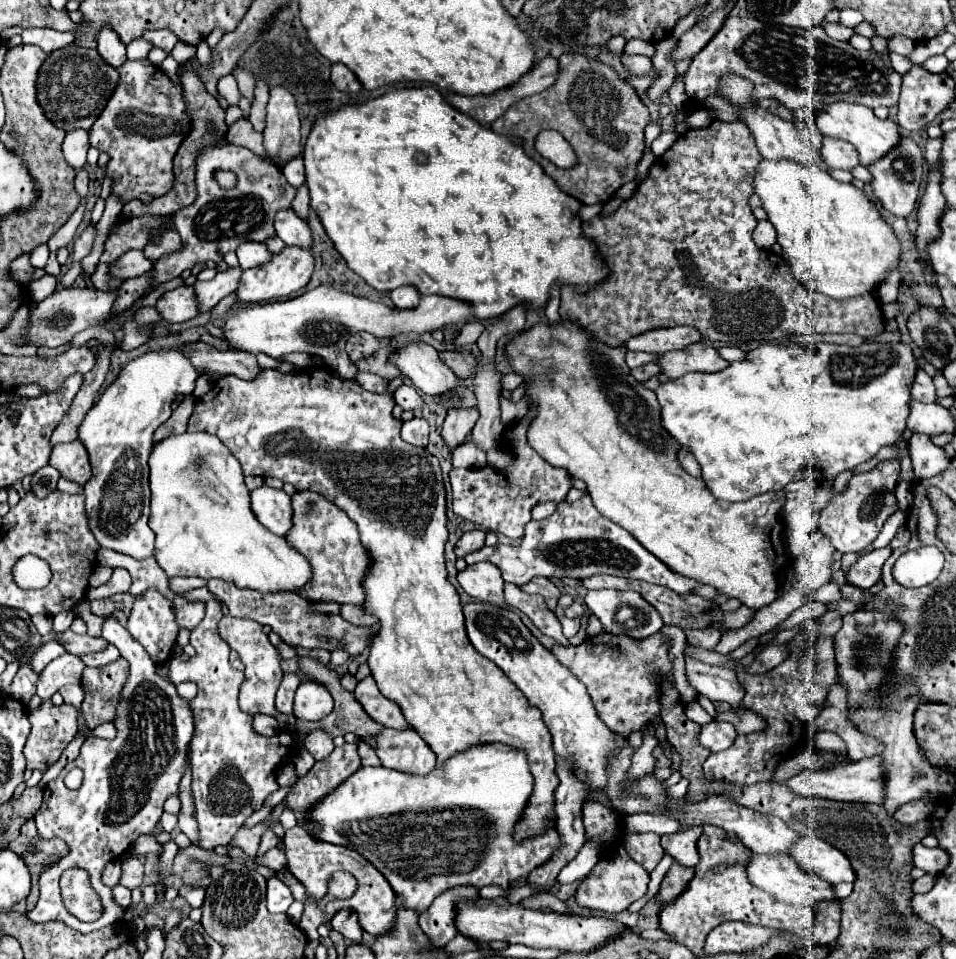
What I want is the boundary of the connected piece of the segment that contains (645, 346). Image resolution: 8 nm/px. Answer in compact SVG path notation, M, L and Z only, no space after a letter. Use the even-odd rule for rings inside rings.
M671 327L671 329L653 329L649 333L641 333L627 341L629 351L647 351L663 355L667 351L685 349L687 345L699 343L703 339L701 331L695 327Z

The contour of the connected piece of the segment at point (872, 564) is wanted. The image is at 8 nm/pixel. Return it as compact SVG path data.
M889 547L871 551L871 553L863 553L859 557L859 561L849 569L847 581L859 589L867 589L867 587L877 585L881 579L881 567L889 559L889 555L891 555Z

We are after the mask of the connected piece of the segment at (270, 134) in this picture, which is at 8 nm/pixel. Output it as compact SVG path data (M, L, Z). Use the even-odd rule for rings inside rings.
M273 87L267 103L267 127L263 131L267 157L297 157L301 153L301 121L295 97L285 87Z

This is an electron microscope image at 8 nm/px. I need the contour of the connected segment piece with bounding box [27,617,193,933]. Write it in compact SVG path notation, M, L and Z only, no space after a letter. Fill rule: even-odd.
M113 617L105 619L103 639L113 643L123 659L129 659L129 677L121 689L113 719L117 737L113 741L103 741L91 735L83 743L79 757L65 765L57 779L47 783L43 805L35 815L39 837L61 837L71 851L61 861L47 865L39 879L41 897L35 909L27 913L27 917L35 923L63 921L81 933L91 933L103 929L105 925L113 925L113 921L123 921L125 909L113 903L111 889L101 883L101 871L109 861L121 857L139 835L151 833L163 813L167 797L179 795L179 781L187 767L187 747L193 737L191 703L177 693L171 681L157 675L157 665L151 661L143 645L137 643ZM73 767L79 767L85 773L83 785L77 791L67 789L63 783L65 775ZM71 867L79 867L89 873L91 887L101 899L103 915L93 923L83 923L73 917L61 901L59 879L63 871Z

